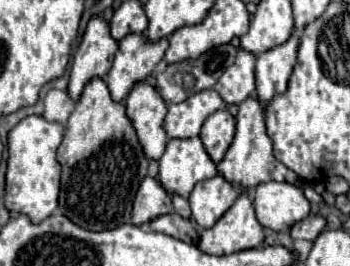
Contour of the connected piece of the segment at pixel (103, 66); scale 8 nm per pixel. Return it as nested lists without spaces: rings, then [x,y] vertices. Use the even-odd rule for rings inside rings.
[[[93,16],[85,28],[83,40],[73,56],[69,94],[77,100],[85,84],[95,76],[105,76],[111,68],[111,60],[119,48],[119,42],[111,36],[107,20]]]

